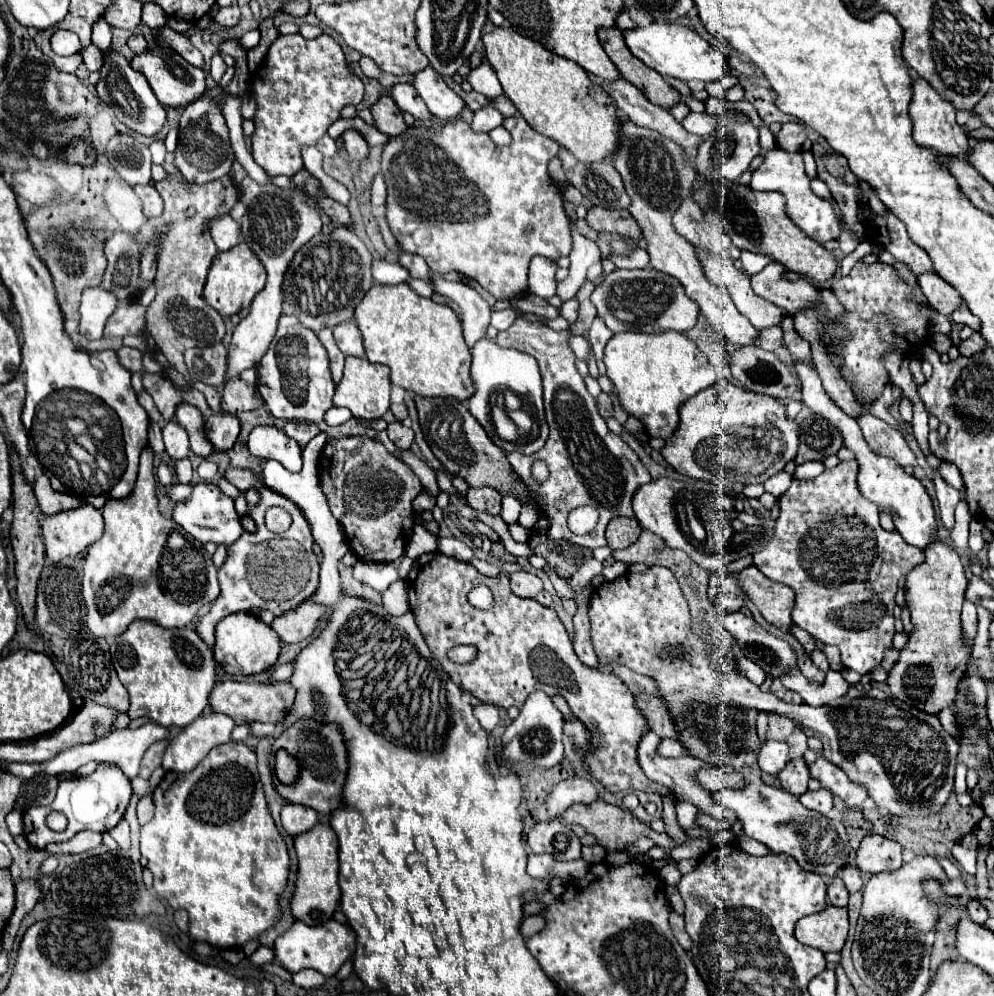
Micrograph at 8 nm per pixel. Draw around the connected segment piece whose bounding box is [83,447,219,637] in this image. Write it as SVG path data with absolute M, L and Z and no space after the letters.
M147 447L141 453L139 477L133 495L129 495L127 499L111 499L109 503L105 503L103 537L95 541L85 555L83 597L87 601L87 627L95 637L121 635L135 619L153 621L169 629L187 627L197 615L197 611L205 603L215 601L219 593L217 567L213 565L211 555L205 551L205 545L201 545L195 537L191 537L185 529L181 529L181 525L177 525L173 519L163 517L157 509L153 457L155 455L151 447Z

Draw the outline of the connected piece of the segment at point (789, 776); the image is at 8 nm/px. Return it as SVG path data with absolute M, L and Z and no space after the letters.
M793 759L785 765L785 769L781 769L777 775L779 785L793 793L793 795L803 795L807 791L807 781L809 781L809 769L807 763L803 759Z

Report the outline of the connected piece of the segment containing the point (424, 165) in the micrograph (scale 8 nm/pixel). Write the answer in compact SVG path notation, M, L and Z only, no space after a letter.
M521 115L505 119L505 129L511 133L513 141L507 147L499 147L499 145L495 145L491 141L491 137L487 133L469 131L469 123L465 123L463 119L455 119L455 121L449 121L449 123L441 125L441 133L437 133L437 131L433 131L429 127L411 127L405 135L391 139L383 147L383 159L381 159L381 171L383 171L385 183L387 183L387 193L389 193L389 197L387 197L387 223L389 223L391 233L399 241L401 249L407 251L407 253L423 257L425 263L429 265L429 269L435 275L457 271L457 273L477 281L495 299L513 299L513 297L523 295L527 291L527 273L529 273L529 261L531 261L533 255L543 255L543 257L549 257L551 261L557 261L559 257L565 257L571 251L569 219L567 219L565 209L563 209L561 191L559 191L559 187L555 185L555 181L551 179L551 175L547 171L547 165L557 155L559 145L555 141L543 137L541 133L533 131Z

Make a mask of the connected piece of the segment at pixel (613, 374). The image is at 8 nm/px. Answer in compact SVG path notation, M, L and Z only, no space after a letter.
M617 333L605 345L607 377L613 381L621 407L637 417L649 437L669 439L679 425L679 407L703 387L717 381L715 367L707 355L683 333Z

